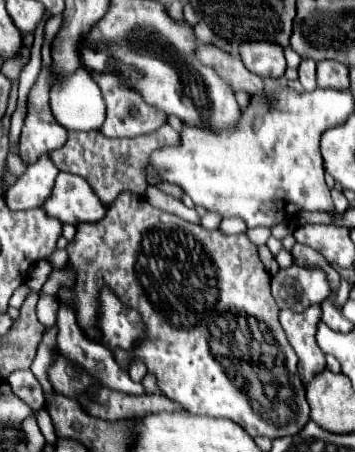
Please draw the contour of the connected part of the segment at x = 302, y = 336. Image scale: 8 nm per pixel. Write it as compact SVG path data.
M311 305L301 313L279 311L279 323L297 353L299 377L307 385L326 368L325 353L315 341L315 331L321 323L321 305Z

